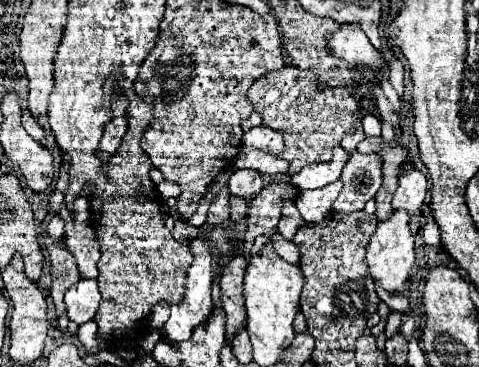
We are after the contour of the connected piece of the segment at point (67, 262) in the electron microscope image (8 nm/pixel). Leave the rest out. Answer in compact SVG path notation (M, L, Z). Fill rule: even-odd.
M43 227L43 237L45 237L45 247L49 249L51 255L51 297L53 303L57 307L57 315L65 315L65 301L63 301L63 293L65 289L69 289L71 285L75 285L81 277L75 269L75 259L67 253L67 249L63 249L63 243L53 243L47 239L45 235L45 227Z

